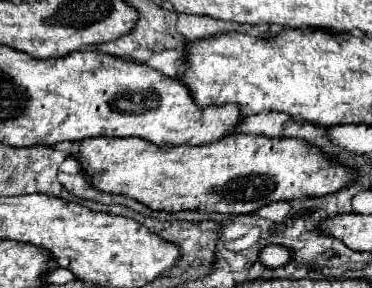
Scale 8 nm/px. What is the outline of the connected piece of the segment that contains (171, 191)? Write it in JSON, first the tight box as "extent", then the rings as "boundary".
{"extent":[76,133,352,214],"boundary":[[[232,133],[216,143],[190,147],[178,145],[160,149],[150,141],[138,137],[94,137],[86,139],[76,153],[82,169],[90,175],[90,183],[106,193],[120,193],[132,197],[150,209],[160,211],[182,211],[182,209],[202,209],[206,213],[248,214],[268,203],[292,201],[303,197],[320,197],[342,189],[352,181],[352,169],[344,169],[340,161],[328,161],[320,149],[304,145],[304,141],[292,141],[288,137],[270,139],[264,135],[244,135]]]}

